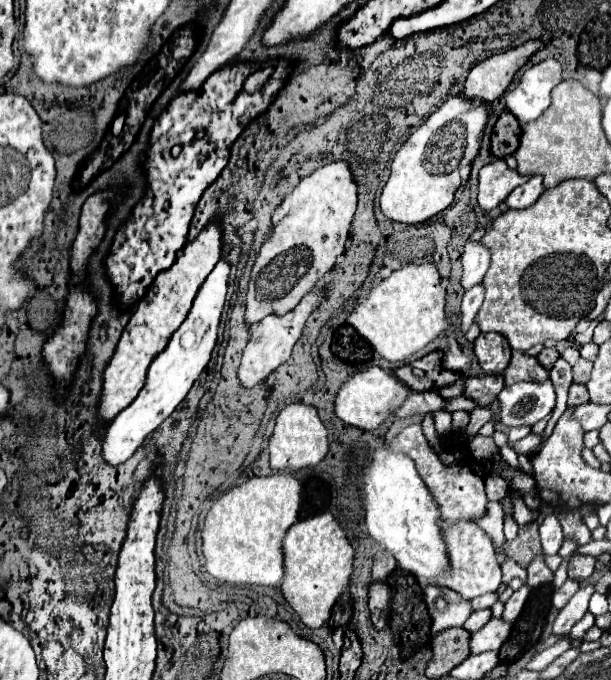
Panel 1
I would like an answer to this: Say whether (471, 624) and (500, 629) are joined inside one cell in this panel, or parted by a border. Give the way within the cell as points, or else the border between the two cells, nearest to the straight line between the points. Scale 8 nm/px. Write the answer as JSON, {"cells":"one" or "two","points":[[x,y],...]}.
{"cells":"two","points":[[472,633],[481,630],[492,618]]}

